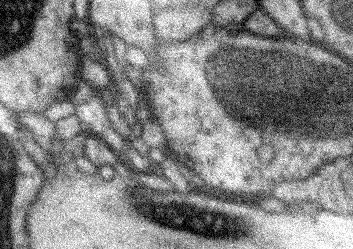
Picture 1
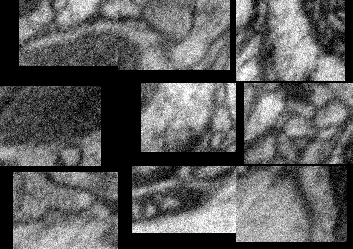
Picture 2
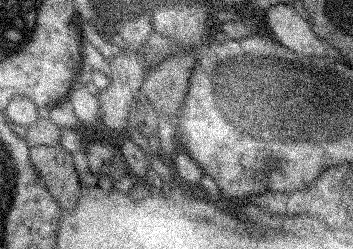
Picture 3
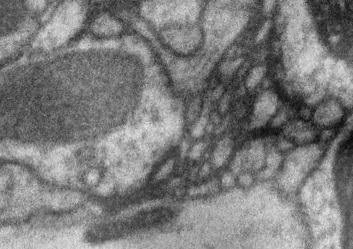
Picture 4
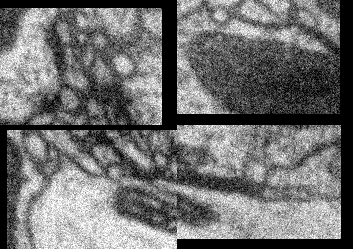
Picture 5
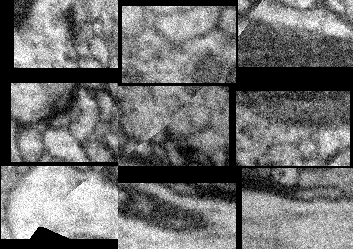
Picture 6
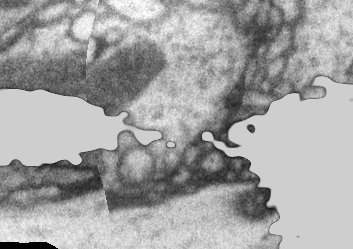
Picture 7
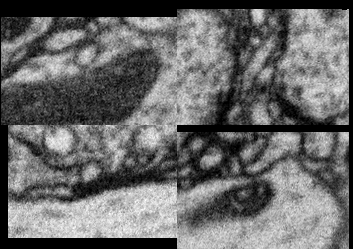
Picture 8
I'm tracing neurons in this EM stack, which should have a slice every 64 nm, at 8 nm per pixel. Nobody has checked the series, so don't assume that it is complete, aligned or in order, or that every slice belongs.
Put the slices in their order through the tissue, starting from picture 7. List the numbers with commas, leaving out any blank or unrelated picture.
7, 8, 6, 5, 1, 2, 4, 3

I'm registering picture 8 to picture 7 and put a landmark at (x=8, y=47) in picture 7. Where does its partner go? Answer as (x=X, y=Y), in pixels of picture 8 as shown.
(x=8, y=75)

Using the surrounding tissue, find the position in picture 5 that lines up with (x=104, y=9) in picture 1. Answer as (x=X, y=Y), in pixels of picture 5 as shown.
(x=89, y=16)

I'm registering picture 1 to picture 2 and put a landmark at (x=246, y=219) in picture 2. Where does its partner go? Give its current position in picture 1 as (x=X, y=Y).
(x=100, y=227)

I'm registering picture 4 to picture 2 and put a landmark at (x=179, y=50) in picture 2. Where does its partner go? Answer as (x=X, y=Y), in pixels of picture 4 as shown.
(x=185, y=63)

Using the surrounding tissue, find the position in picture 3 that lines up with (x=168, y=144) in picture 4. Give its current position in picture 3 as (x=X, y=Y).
(x=184, y=144)

